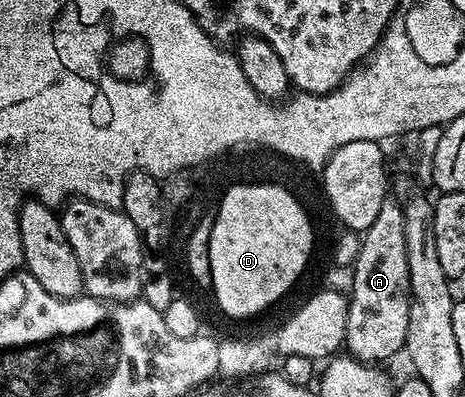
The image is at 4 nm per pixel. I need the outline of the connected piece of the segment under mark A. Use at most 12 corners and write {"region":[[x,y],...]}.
{"region":[[398,201],[362,231],[346,353],[386,363],[406,344],[409,260]]}

